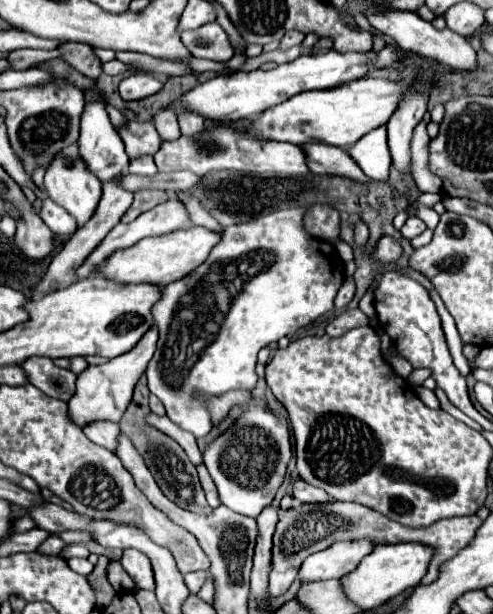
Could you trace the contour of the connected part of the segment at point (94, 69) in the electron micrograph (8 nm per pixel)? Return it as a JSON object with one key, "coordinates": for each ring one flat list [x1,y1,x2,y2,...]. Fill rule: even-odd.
{"coordinates":[[61,43,57,47,61,51,61,59,81,71,85,77,97,81,101,75,101,59,95,55,95,49,85,43]]}

